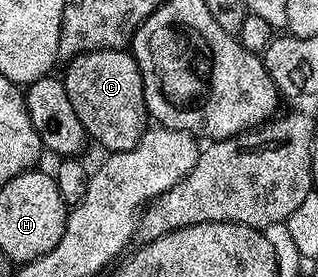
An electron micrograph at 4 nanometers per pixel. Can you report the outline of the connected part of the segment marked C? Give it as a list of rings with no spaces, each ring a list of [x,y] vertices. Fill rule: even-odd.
[[[126,48],[93,50],[69,59],[65,66],[66,74],[61,75],[61,80],[68,92],[68,101],[87,135],[93,141],[95,138],[106,152],[136,148],[138,141],[146,135],[148,115],[144,80],[133,53]]]

